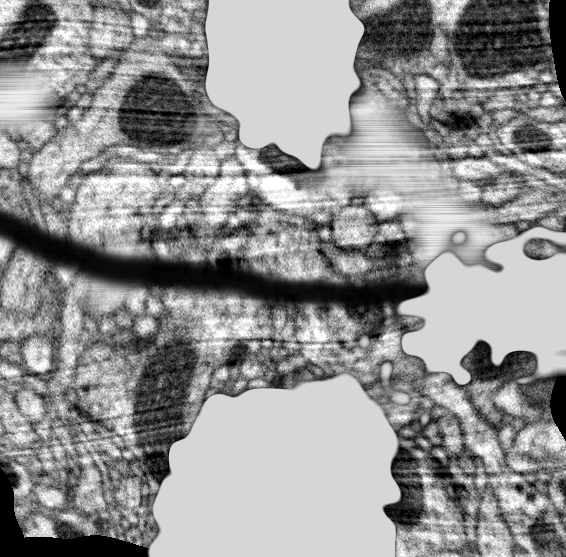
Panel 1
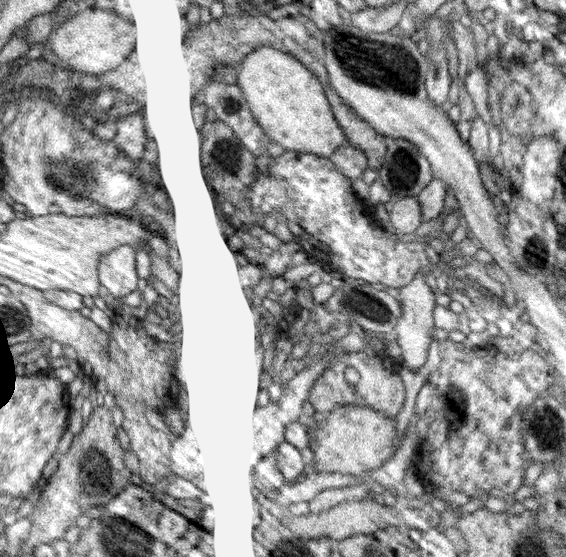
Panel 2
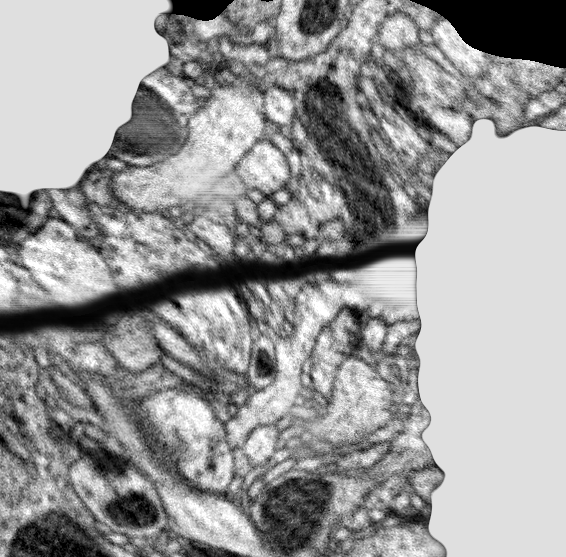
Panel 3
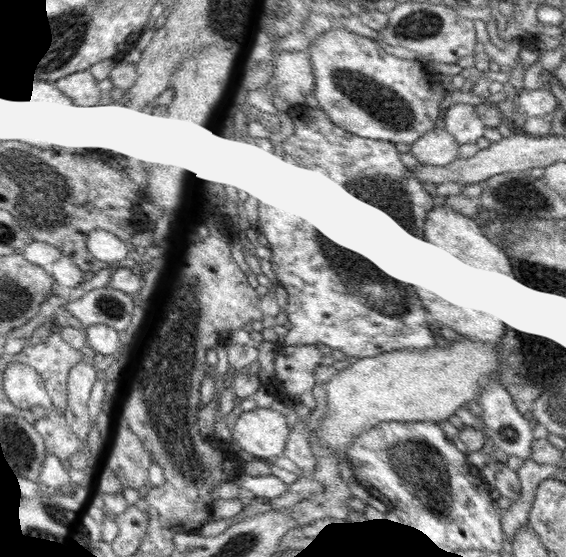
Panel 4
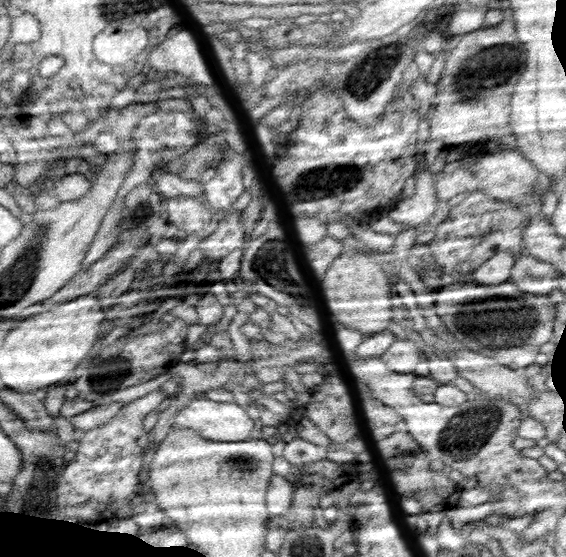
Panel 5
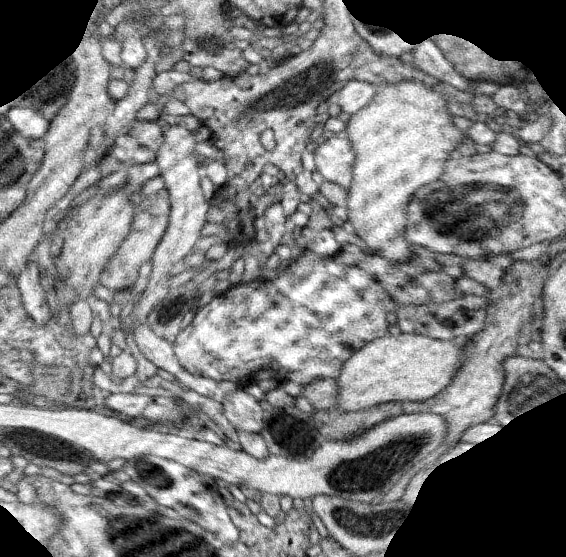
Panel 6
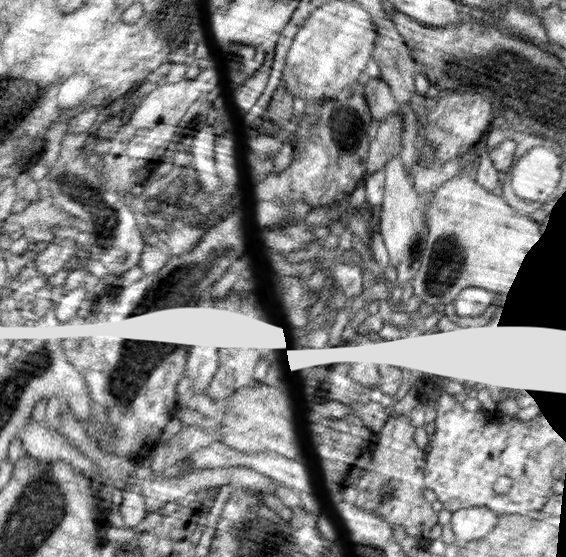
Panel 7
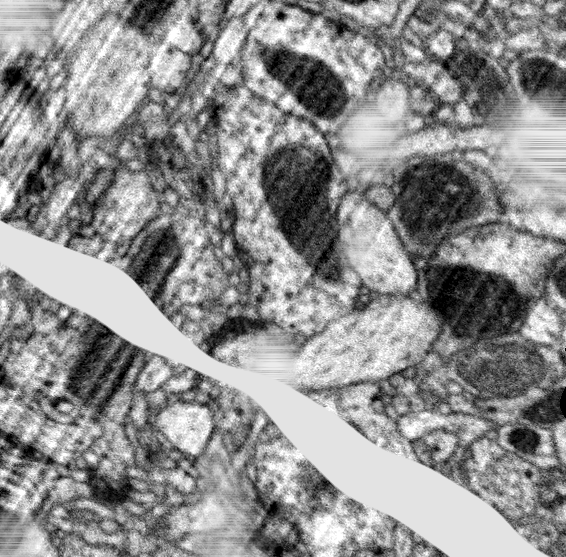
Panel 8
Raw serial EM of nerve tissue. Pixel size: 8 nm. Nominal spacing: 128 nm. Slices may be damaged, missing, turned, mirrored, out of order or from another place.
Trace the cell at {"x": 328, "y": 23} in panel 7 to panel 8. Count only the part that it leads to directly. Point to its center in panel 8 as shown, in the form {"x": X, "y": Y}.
{"x": 372, "y": 250}

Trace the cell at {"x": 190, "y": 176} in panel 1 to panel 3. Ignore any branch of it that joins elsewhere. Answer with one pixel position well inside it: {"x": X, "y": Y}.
{"x": 262, "y": 444}

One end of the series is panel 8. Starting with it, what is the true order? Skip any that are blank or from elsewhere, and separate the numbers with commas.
8, 4, 1, 3, 6, 2, 5, 7

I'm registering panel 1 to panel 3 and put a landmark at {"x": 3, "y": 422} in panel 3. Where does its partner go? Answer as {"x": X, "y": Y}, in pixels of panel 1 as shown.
{"x": 449, "y": 142}

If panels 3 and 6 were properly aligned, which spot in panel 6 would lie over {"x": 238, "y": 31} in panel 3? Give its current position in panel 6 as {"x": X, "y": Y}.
{"x": 461, "y": 81}

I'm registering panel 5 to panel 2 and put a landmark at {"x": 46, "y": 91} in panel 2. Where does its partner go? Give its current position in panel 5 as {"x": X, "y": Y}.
{"x": 40, "y": 496}

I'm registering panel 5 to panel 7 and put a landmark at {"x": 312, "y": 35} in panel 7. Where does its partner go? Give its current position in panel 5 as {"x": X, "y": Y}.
{"x": 33, "y": 336}

